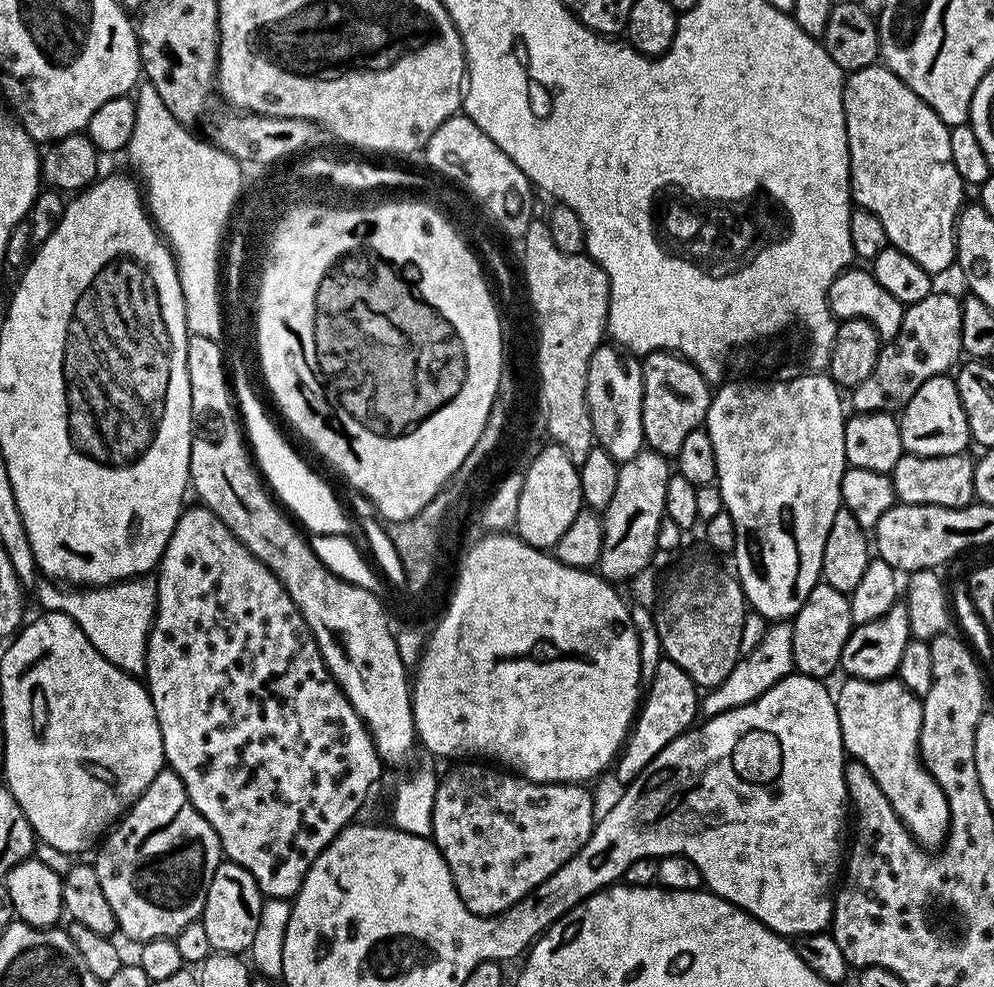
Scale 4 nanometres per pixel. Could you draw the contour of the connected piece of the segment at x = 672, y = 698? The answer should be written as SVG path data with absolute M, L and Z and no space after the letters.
M661 658L654 671L653 680L646 684L646 695L639 705L636 719L629 731L624 747L615 761L616 776L621 785L631 784L632 779L663 750L675 736L681 736L697 723L698 689L685 670L667 658Z

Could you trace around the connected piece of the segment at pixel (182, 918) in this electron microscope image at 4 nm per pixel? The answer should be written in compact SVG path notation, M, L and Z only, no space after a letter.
M162 770L157 774L154 782L146 786L143 794L103 837L99 848L94 867L98 882L102 882L102 894L106 894L110 910L114 910L116 926L121 933L124 931L135 942L163 936L174 938L182 926L191 920L201 919L214 870L222 862L220 839L218 834L214 834L210 822L206 822L206 818L194 810L186 794L186 786L182 786L182 778L178 778L178 774L170 770Z

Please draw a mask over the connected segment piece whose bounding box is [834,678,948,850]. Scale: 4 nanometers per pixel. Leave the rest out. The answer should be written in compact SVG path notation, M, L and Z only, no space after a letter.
M899 679L843 681L840 693L835 693L836 713L842 730L844 751L855 763L866 766L866 770L878 782L882 794L898 814L898 818L908 827L908 833L921 848L936 850L948 838L948 799L923 764L920 763L920 727L924 721L924 705L921 697L915 696Z

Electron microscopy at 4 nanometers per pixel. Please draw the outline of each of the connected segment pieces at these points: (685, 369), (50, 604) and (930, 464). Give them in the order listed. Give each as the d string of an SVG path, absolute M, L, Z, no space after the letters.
M675 352L647 353L642 360L642 378L644 443L653 452L675 458L678 450L682 450L682 441L707 421L713 394L710 381L698 371L695 364Z
M44 578L35 585L34 592L44 612L65 612L79 626L82 634L86 634L98 654L105 656L123 672L129 672L137 678L143 677L148 631L152 629L152 620L156 616L156 585L151 579L121 580L118 584L105 584L95 590L80 591L65 590L51 579Z
M959 452L945 456L913 456L905 454L890 473L892 488L896 491L896 500L902 504L925 504L926 506L946 506L947 508L964 508L973 503L974 490L973 457Z

